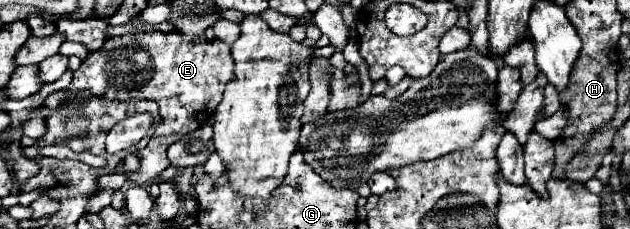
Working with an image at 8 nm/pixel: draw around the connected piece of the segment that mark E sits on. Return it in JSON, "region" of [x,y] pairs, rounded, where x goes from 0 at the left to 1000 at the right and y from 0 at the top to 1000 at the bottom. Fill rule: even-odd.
{"region":[[[229,140],[171,166],[156,227],[143,227],[127,279],[111,376],[79,410],[70,454],[89,480],[111,419],[127,402],[143,402],[146,419],[175,437],[244,437],[254,472],[257,541],[248,559],[235,633],[214,668],[222,690],[222,734],[216,751],[200,751],[206,795],[232,812],[270,725],[263,638],[286,611],[292,585],[308,576],[340,498],[340,472],[349,454],[352,402],[368,341],[371,262],[365,245],[365,201],[352,175],[330,183],[324,157],[305,166],[283,140]]]}

